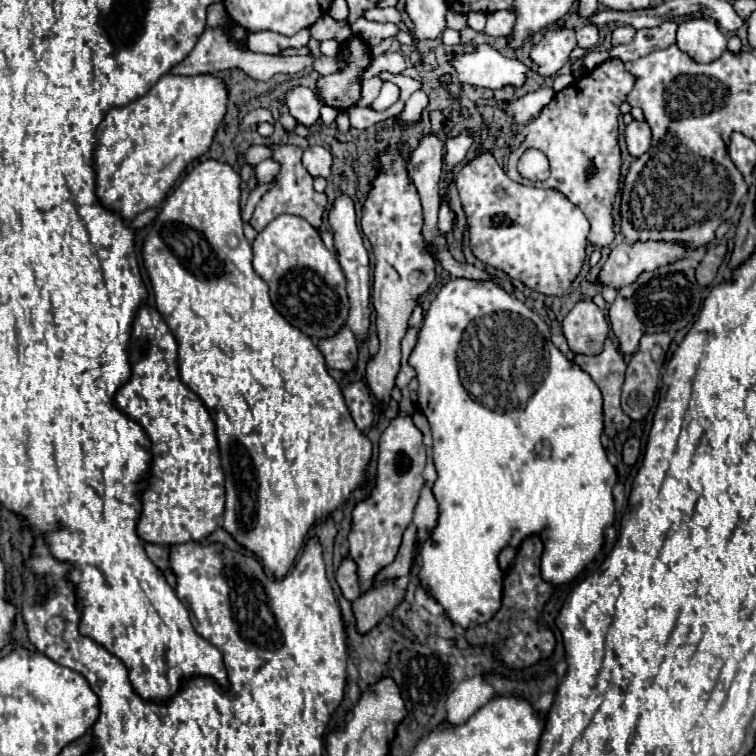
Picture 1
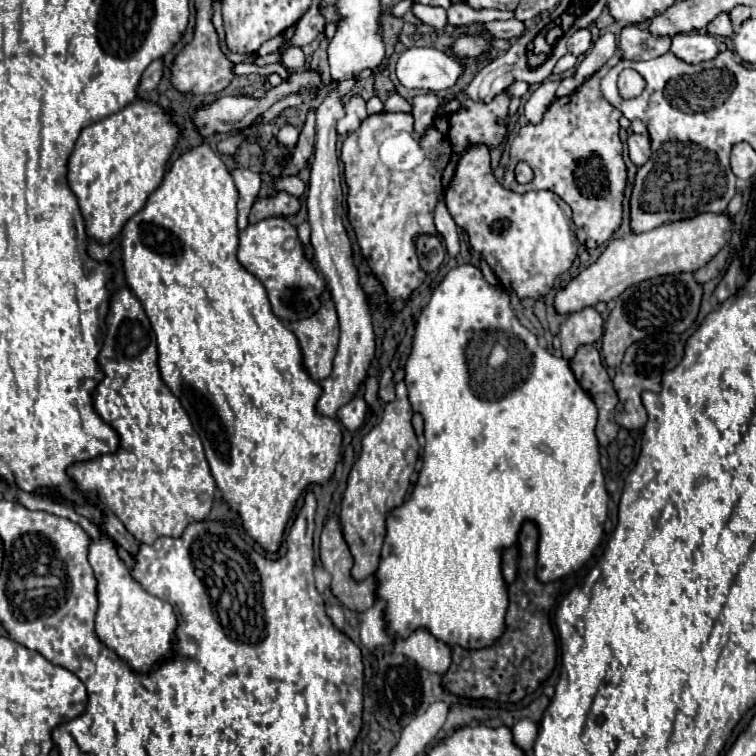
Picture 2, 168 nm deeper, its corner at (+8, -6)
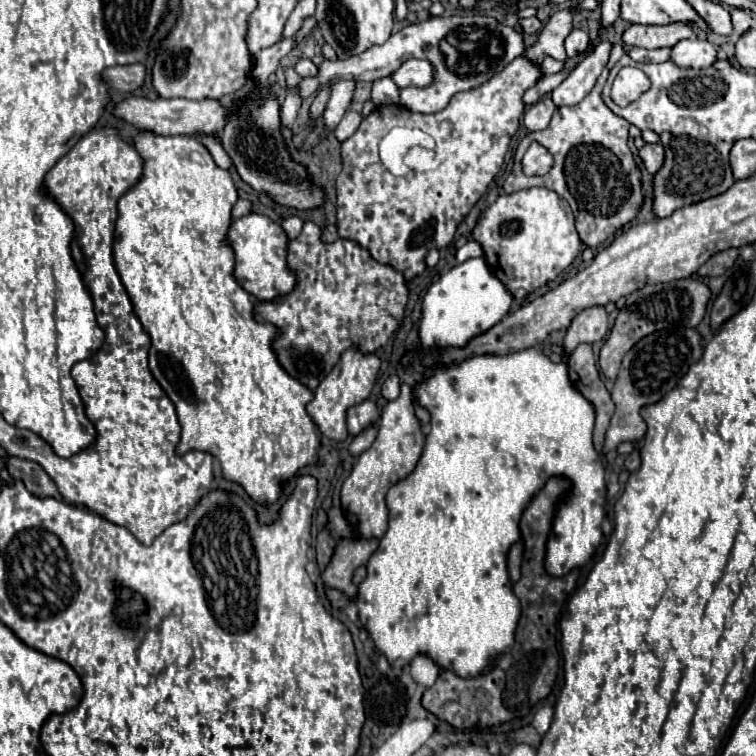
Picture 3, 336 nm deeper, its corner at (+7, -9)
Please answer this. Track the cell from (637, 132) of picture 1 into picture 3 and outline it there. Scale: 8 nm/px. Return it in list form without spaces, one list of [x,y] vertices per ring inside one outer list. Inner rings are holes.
[[[655,143],[655,145],[643,145],[643,147],[639,149],[639,157],[643,159],[645,169],[653,175],[653,173],[657,173],[657,169],[661,167],[661,161],[663,161],[663,149],[661,149],[659,143]]]

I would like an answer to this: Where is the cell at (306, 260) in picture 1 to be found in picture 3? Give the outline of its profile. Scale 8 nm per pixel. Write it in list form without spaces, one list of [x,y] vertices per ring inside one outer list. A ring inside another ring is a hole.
[[[249,213],[231,223],[227,237],[235,251],[235,277],[239,285],[255,299],[275,301],[277,297],[289,295],[295,289],[297,275],[287,265],[289,237],[279,223],[271,221],[267,215]]]

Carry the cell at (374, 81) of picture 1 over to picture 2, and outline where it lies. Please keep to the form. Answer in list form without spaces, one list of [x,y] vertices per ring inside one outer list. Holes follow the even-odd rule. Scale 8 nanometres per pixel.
[[[352,96],[348,102],[346,102],[346,116],[342,120],[338,120],[338,126],[336,126],[336,132],[338,134],[350,134],[354,130],[360,128],[362,120],[366,118],[366,102],[360,98],[360,96]]]

